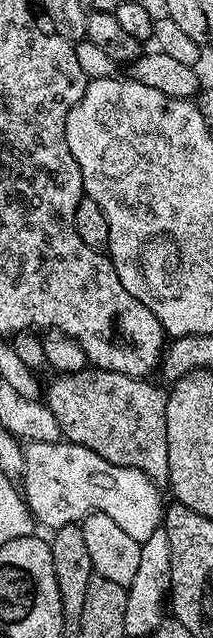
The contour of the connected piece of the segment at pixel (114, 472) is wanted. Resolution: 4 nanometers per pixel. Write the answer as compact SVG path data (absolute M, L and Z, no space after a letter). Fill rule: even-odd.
M60 441L27 443L23 452L21 495L27 510L48 529L79 523L87 515L105 513L117 521L133 541L142 544L160 530L165 502L159 496L156 480L137 469L113 465L105 457L97 457L85 445ZM43 522L43 523L42 523Z

